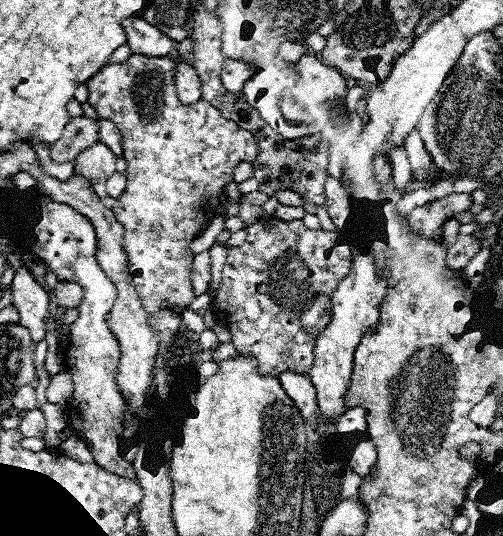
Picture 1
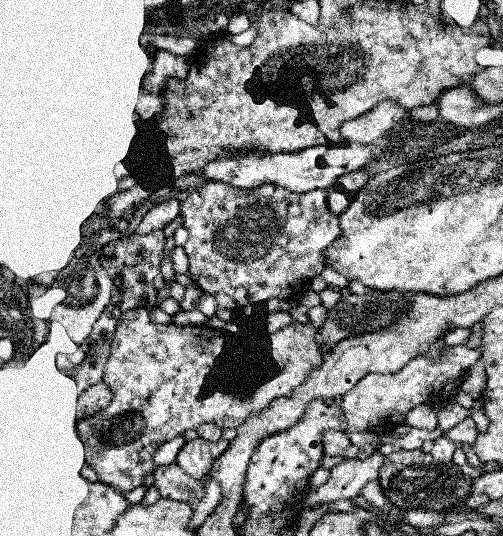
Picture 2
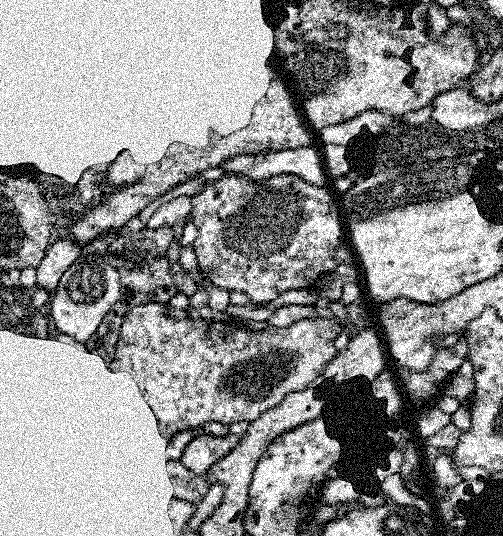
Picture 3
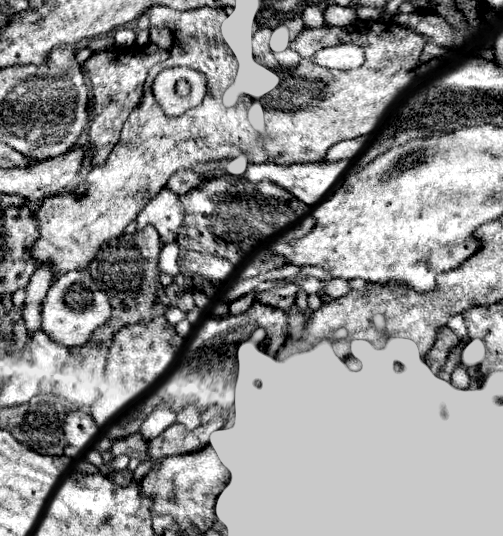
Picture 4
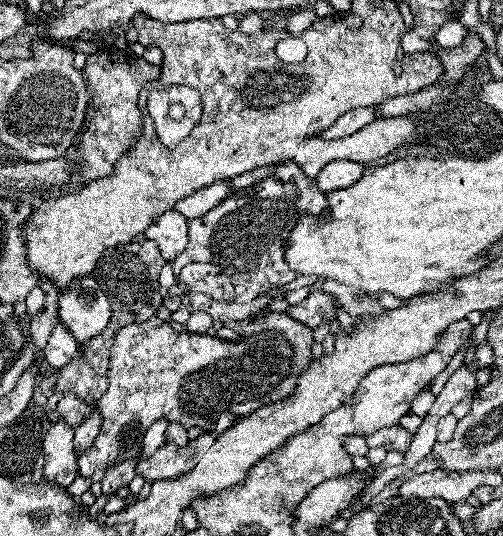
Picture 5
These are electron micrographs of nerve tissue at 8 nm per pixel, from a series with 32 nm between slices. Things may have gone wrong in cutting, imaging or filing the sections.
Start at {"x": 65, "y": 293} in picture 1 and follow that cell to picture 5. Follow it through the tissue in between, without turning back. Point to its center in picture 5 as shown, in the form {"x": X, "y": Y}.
{"x": 357, "y": 446}

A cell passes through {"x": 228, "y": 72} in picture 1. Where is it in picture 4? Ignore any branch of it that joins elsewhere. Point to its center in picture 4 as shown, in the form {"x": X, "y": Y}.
{"x": 48, "y": 356}

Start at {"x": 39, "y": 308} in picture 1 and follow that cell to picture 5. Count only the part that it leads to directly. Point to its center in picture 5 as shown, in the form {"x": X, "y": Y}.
{"x": 322, "y": 508}

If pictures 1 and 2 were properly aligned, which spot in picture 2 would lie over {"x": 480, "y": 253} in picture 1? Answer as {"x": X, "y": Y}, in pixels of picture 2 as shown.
{"x": 168, "y": 48}

